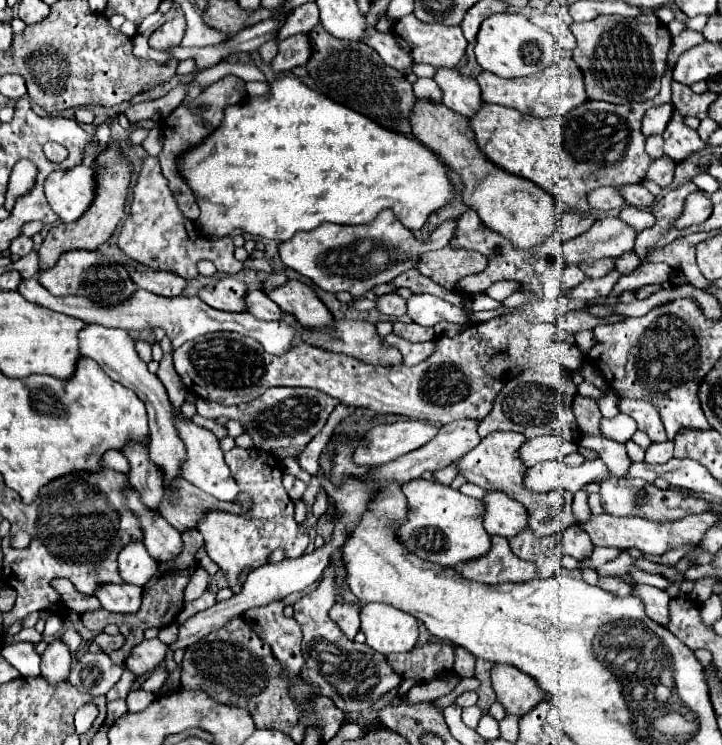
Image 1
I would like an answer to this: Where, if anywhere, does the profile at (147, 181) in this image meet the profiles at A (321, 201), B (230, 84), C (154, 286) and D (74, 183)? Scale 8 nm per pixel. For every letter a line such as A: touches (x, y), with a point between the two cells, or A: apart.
A: touches (209, 236)
B: touches (172, 193)
C: touches (168, 272)
D: apart

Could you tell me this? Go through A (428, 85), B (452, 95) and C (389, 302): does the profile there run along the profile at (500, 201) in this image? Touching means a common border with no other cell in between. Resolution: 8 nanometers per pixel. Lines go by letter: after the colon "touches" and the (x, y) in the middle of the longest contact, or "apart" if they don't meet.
A: touches (429, 100)
B: touches (455, 112)
C: apart

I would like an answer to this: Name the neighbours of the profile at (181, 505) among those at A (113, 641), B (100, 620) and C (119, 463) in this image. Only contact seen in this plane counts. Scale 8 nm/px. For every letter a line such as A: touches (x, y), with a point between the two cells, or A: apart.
A: apart
B: touches (189, 529)
C: apart

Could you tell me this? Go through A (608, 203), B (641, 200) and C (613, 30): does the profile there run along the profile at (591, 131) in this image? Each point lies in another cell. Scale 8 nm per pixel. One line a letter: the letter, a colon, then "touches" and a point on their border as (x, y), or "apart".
A: touches (597, 188)
B: touches (629, 184)
C: touches (629, 102)

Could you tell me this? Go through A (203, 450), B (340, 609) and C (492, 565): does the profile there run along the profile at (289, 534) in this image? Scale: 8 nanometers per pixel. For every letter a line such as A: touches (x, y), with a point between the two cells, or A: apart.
A: touches (230, 472)
B: apart
C: apart

